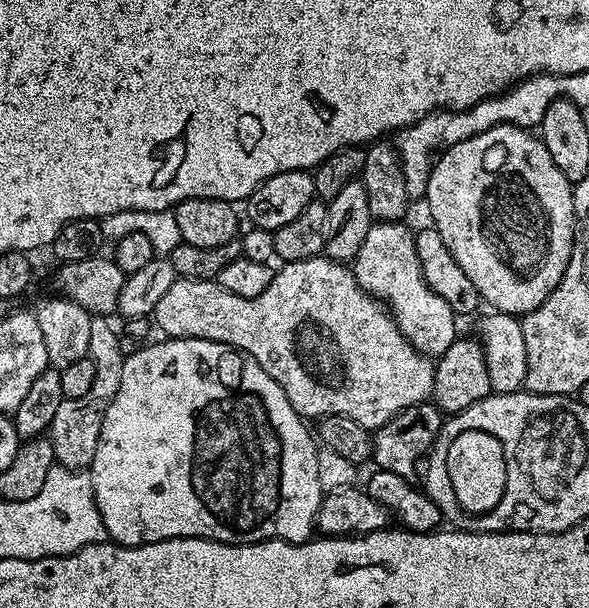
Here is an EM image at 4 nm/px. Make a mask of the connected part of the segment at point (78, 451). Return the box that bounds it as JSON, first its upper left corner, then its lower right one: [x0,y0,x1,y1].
[50,315,124,471]

